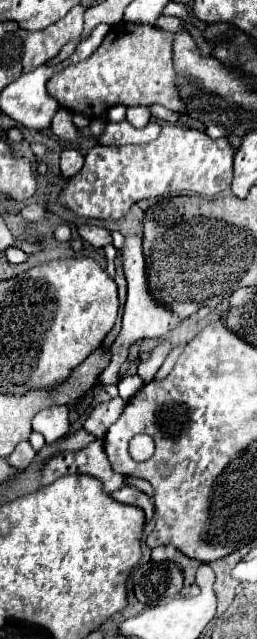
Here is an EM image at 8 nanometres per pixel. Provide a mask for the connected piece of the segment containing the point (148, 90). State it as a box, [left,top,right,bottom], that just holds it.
[48,22,182,118]

